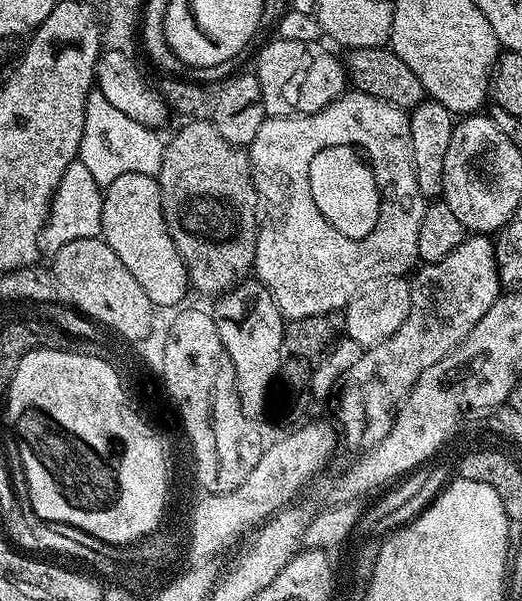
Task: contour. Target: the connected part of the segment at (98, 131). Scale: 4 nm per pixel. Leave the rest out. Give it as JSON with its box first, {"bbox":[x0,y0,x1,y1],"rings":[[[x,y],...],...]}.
{"bbox":[78,88,165,188],"rings":[[[98,88],[92,89],[85,104],[85,128],[79,145],[78,161],[89,168],[89,173],[100,188],[117,180],[117,176],[125,176],[125,172],[158,175],[165,142],[155,134],[158,133],[152,127],[137,124],[137,120],[129,120],[125,112],[113,108],[113,104],[101,96]]]}

